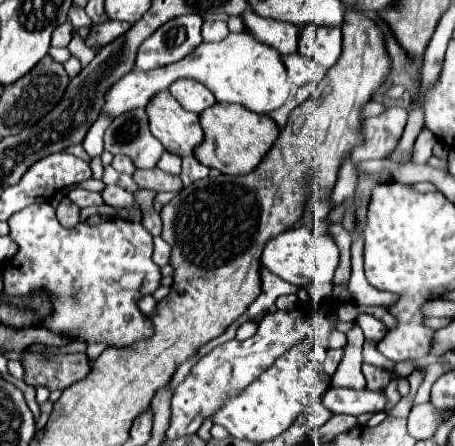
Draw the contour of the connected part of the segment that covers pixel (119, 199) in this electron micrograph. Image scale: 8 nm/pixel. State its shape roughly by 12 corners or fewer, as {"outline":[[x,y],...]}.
{"outline":[[104,186],[100,196],[110,206],[136,204],[120,186]]}

